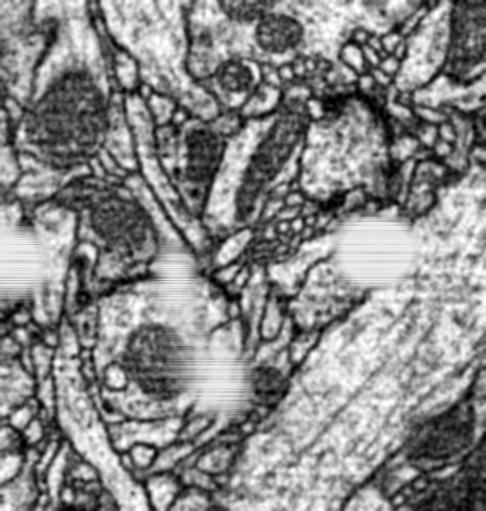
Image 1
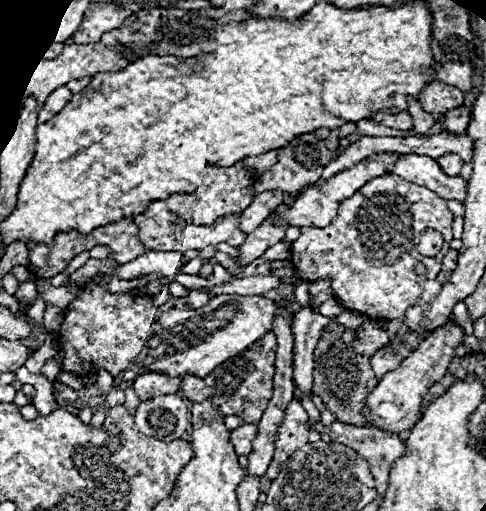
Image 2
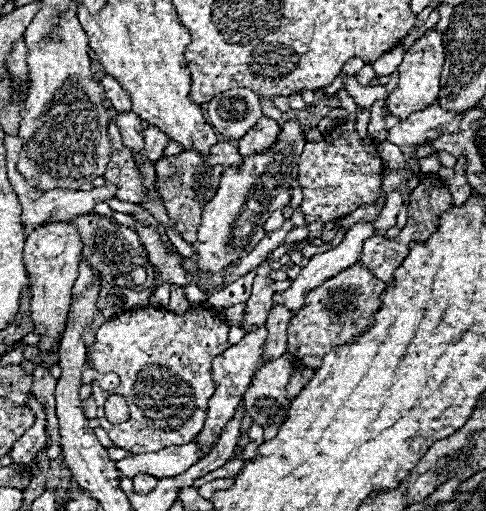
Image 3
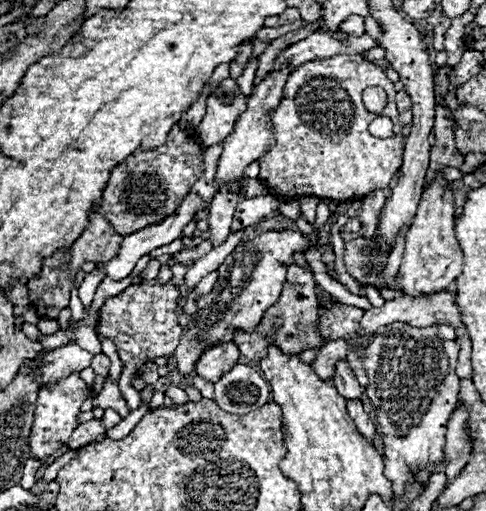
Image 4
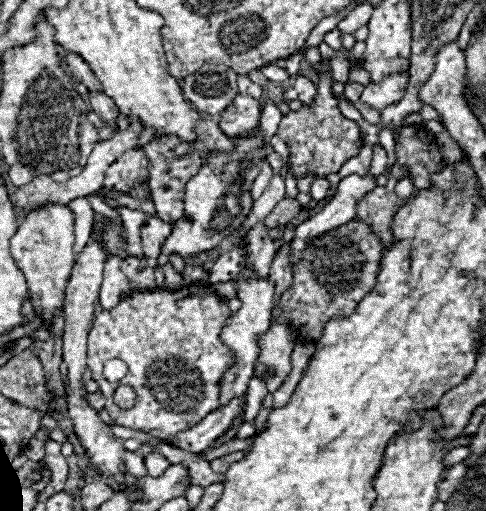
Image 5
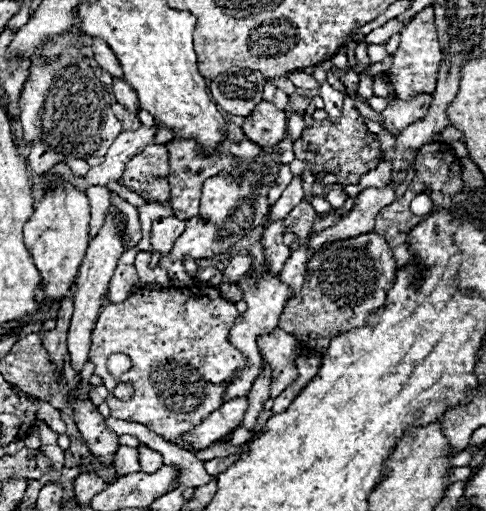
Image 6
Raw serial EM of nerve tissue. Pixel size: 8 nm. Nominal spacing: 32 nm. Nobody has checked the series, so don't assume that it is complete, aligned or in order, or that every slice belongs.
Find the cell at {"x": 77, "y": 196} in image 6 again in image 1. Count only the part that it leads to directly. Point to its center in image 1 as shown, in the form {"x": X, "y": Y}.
{"x": 55, "y": 228}

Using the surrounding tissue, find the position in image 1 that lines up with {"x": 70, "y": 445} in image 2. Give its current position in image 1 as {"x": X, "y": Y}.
{"x": 308, "y": 34}

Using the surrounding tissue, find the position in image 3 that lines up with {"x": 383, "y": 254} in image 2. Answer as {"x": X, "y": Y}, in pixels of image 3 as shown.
{"x": 148, "y": 372}

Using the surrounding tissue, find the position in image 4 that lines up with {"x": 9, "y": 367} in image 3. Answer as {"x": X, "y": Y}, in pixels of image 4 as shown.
{"x": 479, "y": 148}

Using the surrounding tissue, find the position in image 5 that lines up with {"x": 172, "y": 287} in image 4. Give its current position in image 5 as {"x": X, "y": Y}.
{"x": 295, "y": 177}

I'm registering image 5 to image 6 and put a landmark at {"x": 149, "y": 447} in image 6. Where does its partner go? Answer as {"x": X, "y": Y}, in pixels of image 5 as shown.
{"x": 152, "y": 450}

